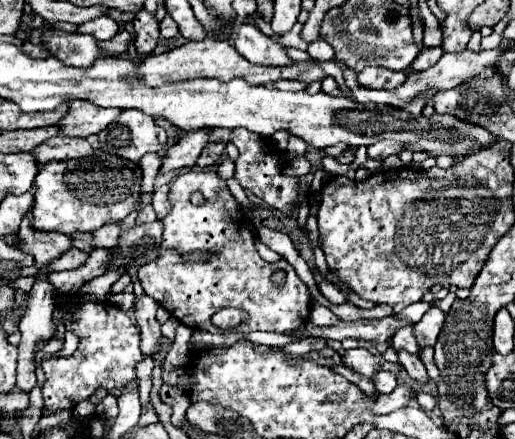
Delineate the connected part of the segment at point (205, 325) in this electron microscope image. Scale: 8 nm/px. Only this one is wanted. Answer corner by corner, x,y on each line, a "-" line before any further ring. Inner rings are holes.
188,169
178,175
170,185
168,201
172,211
162,219
162,255
138,269
138,279
146,295
156,299
158,305
170,311
182,325
210,333
224,333
210,321
212,315
224,307
242,309
250,315
240,327
242,333
290,333
308,321
312,303
308,287
300,281
288,261
282,259
266,263
258,255
254,247
254,231
248,227
248,219
242,215
236,199
214,169
-
194,191
204,195
204,203
198,207
190,203
190,195
-
196,251
208,255
208,259
184,259
186,253
-
278,269
286,273
286,281
282,285
270,281
270,275

